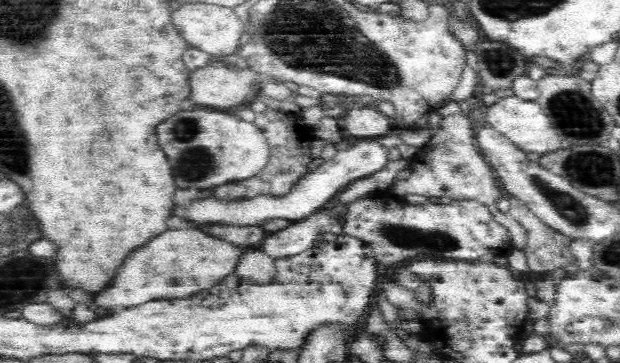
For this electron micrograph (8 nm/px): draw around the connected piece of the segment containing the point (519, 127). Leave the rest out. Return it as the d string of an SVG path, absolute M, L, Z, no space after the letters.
M513 95L499 99L488 107L486 121L506 138L509 138L518 148L526 152L544 154L560 149L561 135L552 127L551 122L534 100L522 100Z

